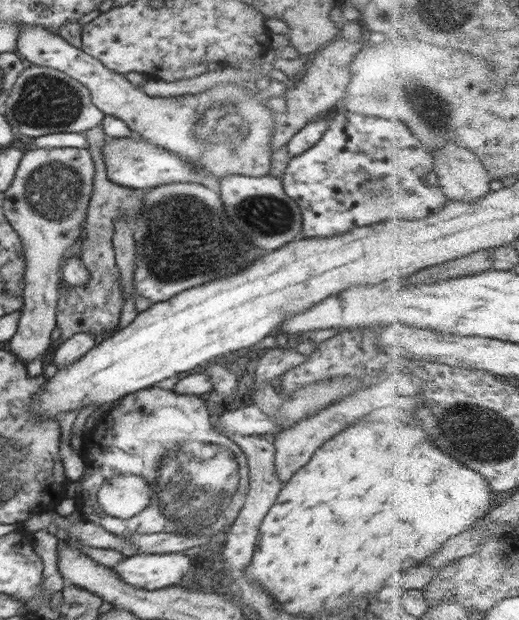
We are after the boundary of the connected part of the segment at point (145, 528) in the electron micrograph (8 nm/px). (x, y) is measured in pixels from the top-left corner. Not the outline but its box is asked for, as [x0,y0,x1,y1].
[75,386,250,539]

